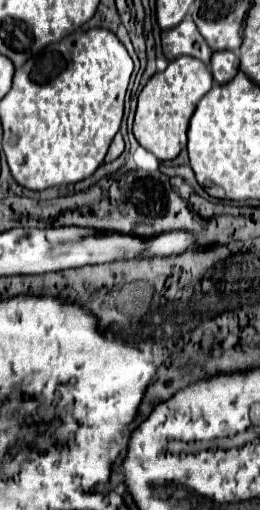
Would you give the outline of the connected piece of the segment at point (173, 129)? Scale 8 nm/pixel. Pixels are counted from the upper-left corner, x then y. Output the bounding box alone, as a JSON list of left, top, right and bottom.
[133,56,213,162]

